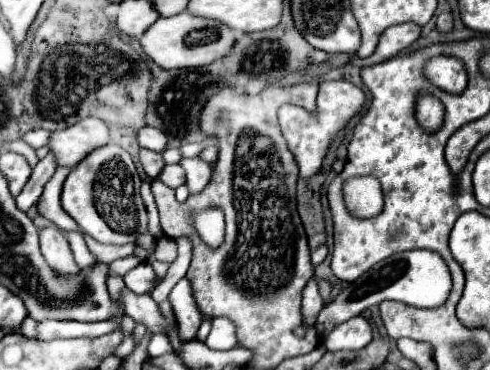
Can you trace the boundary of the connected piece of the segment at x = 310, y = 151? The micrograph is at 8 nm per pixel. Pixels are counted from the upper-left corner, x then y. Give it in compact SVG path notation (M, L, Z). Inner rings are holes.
M325 81L319 87L319 95L317 95L317 113L309 113L301 107L295 105L283 105L279 109L279 125L281 125L281 133L291 149L291 153L299 153L295 155L297 163L299 163L299 171L303 179L309 179L311 175L315 175L321 167L321 161L329 149L331 143L331 133L339 133L349 119L357 113L359 107L365 105L365 93L349 83L349 81ZM293 147L297 147L293 151Z

